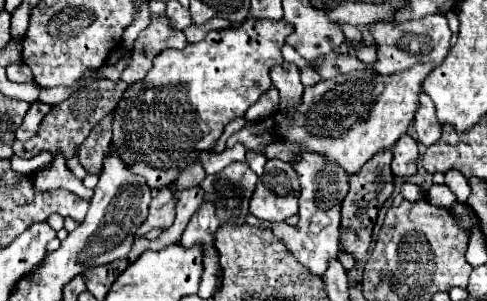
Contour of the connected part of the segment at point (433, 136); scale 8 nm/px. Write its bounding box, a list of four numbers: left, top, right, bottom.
[414,93,440,147]

